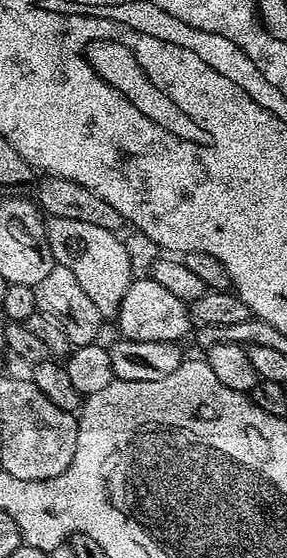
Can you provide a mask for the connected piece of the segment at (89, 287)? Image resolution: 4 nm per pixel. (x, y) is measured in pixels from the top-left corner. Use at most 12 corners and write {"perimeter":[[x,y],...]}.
{"perimeter":[[50,219],[55,264],[103,321],[132,282],[125,242],[84,221]]}

